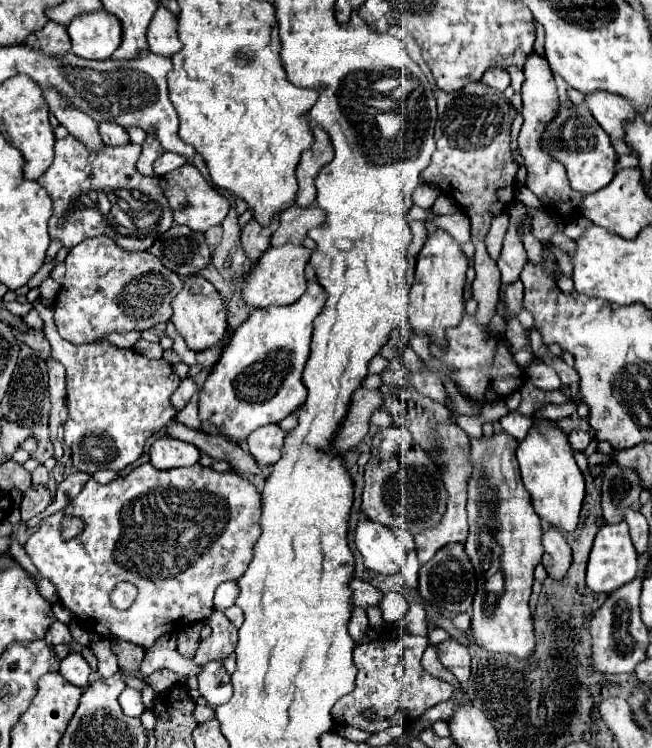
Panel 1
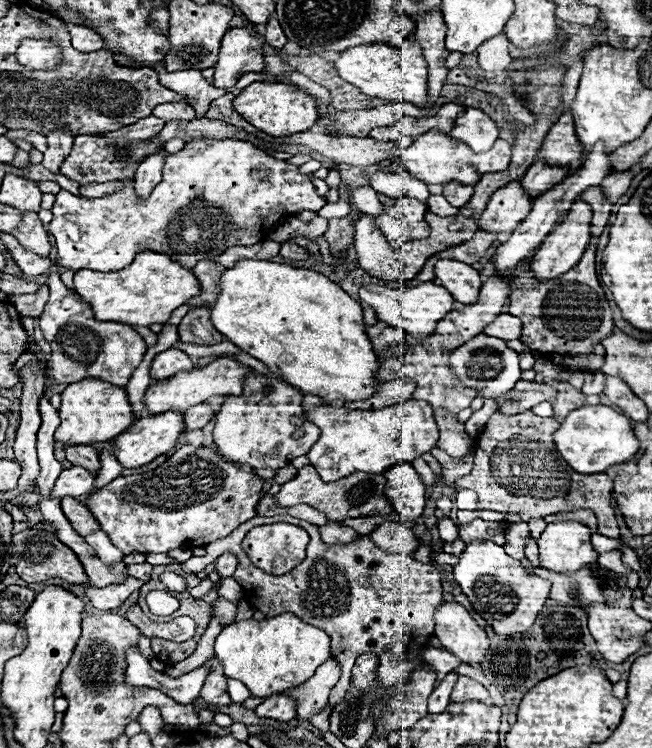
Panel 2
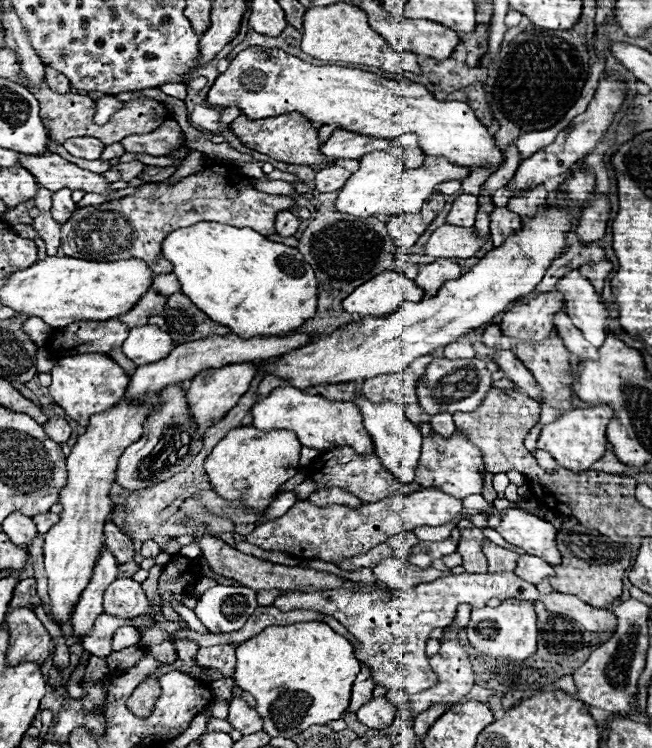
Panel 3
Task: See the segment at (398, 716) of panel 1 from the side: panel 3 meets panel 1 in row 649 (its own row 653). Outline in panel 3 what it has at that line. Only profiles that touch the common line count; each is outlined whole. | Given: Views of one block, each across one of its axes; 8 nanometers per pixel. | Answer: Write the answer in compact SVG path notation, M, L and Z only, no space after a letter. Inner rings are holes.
M514 572L450 574L450 576L434 580L432 584L420 584L420 588L412 588L408 591L383 591L374 588L362 591L334 589L314 593L286 591L284 596L276 598L274 606L280 608L282 612L302 608L302 610L316 610L316 612L334 616L360 642L360 646L354 650L356 658L370 666L372 678L378 686L386 686L388 690L402 688L408 694L416 694L436 684L436 674L432 672L426 652L424 652L430 632L434 628L446 628L456 616L456 610L460 604L470 604L472 608L484 608L486 600L490 598L498 598L498 600L520 598L528 602L542 600L546 610L556 612L556 614L566 614L578 620L590 632L614 632L616 630L616 616L610 610L592 608L590 604L584 604L572 594L560 594L560 592L540 594L536 586L520 580Z

